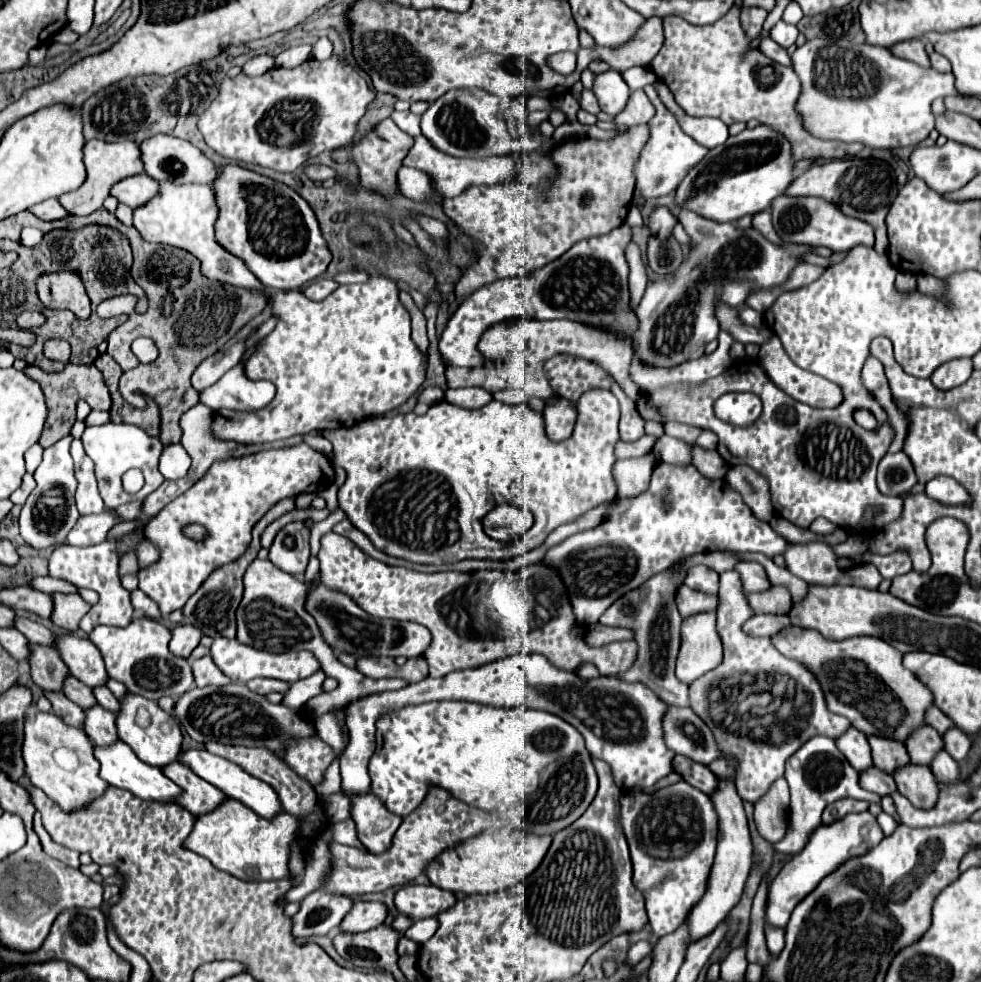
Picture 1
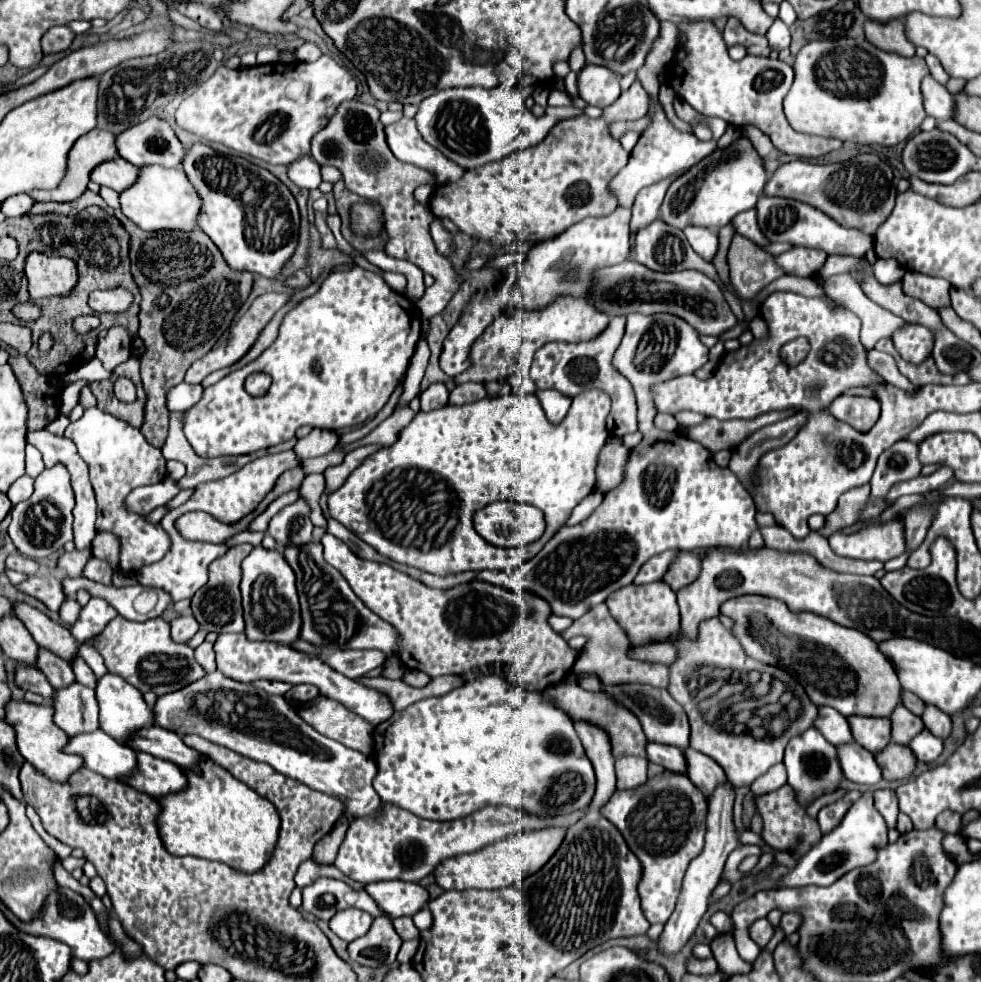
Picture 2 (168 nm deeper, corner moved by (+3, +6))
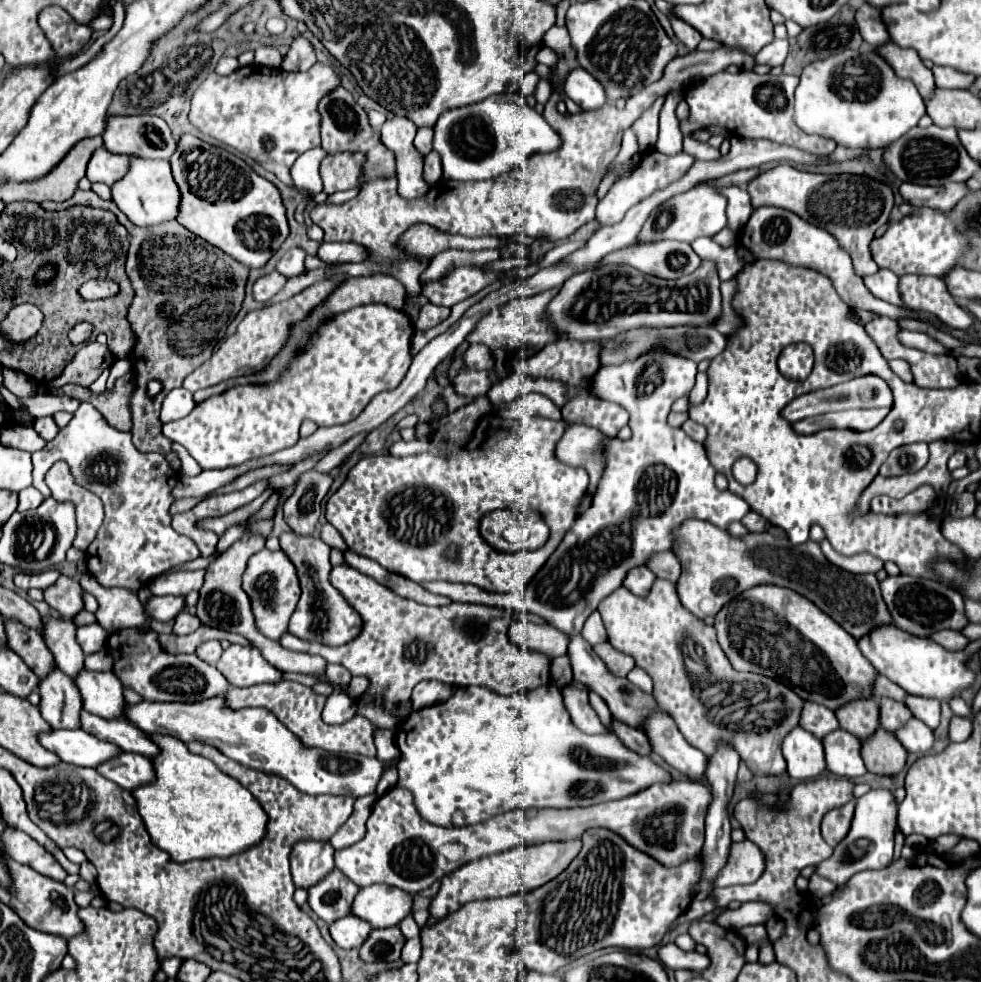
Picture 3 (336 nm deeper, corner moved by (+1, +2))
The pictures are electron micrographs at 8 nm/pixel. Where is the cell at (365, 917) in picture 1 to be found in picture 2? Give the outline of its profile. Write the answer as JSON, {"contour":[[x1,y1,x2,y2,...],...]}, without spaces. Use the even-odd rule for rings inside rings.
{"contour":[[346,908,344,912,338,912,330,920,330,930,342,938,344,942,352,942,360,936,364,936,372,924,372,916,368,912,356,910,356,908]]}

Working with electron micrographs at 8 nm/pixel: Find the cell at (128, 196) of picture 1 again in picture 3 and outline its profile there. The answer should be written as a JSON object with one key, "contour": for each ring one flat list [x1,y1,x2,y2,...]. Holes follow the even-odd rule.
{"contour":[[98,148,98,152,94,152,94,156,90,158,86,178,90,182,104,182,112,186,116,180,126,176,128,168,130,168,128,156,110,154,106,148]]}

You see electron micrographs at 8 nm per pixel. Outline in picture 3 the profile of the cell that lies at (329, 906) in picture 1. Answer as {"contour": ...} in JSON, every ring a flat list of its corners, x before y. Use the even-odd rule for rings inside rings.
{"contour":[[334,868,330,876,308,890,308,904,324,922,332,924,352,912,352,902,358,890,360,888,354,882]]}

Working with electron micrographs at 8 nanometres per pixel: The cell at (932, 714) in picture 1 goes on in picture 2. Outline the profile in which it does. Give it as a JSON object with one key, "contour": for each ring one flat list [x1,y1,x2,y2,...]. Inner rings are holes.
{"contour":[[902,692,902,704,912,712,912,714,916,714,916,716,920,716,922,714,922,710,924,710,924,702,916,696,916,694,912,694,912,692]]}

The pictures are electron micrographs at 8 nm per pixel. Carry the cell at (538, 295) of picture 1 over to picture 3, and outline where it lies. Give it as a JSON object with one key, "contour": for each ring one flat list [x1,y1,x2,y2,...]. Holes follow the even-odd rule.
{"contour":[[470,344,462,354,464,366,470,370,490,370,494,368,494,360,490,356,490,348,486,344]]}

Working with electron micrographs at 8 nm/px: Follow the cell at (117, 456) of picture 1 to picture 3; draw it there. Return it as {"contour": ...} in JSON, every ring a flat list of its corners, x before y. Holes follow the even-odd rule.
{"contour":[[88,402,80,404,80,408,78,408,78,412,74,412,74,418,70,420,70,424,61,428,52,442,48,442,40,452,32,454,34,486,42,492,42,496,50,496,50,488,44,482,44,474,56,460,66,460,66,458,68,458,68,464,70,464,78,484,90,488,104,502,104,522,96,534,96,540,90,544,90,548,86,552,90,574,96,576,96,580,102,586,122,586,122,588,138,590,146,582,156,578,158,574,166,572,168,568,200,556,196,544,190,538,174,532,170,526,168,508,174,502,174,500,170,500,170,490,178,482,178,472,166,464,162,454,156,454,156,452,144,454,144,452,136,450,136,446,132,444,132,434,112,428,104,420,104,416,98,410,94,410,94,406]]}

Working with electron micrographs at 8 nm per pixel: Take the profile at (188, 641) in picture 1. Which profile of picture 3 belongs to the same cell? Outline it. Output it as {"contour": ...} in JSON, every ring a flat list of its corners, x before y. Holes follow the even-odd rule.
{"contour":[[182,610,182,612,174,618,174,634,176,634,176,636,186,636,186,634,192,634,198,626,200,626,198,616,190,614,188,610]]}

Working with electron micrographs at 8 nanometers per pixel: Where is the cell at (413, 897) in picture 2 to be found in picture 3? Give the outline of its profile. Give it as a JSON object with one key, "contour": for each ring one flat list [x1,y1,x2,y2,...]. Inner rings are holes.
{"contour":[[372,884,360,888,354,898,354,916,366,920,372,928,390,928,400,924,408,914,412,914,412,896,400,888,390,888,386,884]]}

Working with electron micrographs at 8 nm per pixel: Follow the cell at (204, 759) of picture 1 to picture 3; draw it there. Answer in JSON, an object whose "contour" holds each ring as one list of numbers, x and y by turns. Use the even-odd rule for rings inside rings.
{"contour":[[82,712,82,730,104,742,118,744,124,752,142,754,146,758,156,758,160,754,160,748,150,740,150,736,130,720,102,720,100,716]]}

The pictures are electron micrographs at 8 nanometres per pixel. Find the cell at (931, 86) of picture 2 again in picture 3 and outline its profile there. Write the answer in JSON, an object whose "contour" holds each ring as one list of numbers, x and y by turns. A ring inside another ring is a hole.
{"contour":[[894,42,888,44,886,48,880,48,876,52,882,52,886,56,886,60,890,60,894,72,898,72,898,76,904,76,904,78,910,78,918,92,922,94,924,100,928,100,936,88,934,84,934,76,932,72,922,64,920,56,916,50,906,50,906,48,900,48,896,46]]}

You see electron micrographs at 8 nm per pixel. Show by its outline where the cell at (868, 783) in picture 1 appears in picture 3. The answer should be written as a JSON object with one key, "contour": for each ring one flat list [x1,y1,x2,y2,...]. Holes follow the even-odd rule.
{"contour":[[838,730,830,732,822,742,826,748,826,766,836,776,858,778,868,772,860,756,862,742,856,736,850,736,846,730]]}

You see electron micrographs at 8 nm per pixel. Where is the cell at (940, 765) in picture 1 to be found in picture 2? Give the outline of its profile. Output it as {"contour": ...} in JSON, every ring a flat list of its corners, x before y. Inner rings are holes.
{"contour":[[924,728,924,732,920,732,920,736,914,736,912,744,908,744,908,746,916,754,916,758,922,762,934,762,942,752,942,740,932,736,932,732,928,732,928,728]]}

